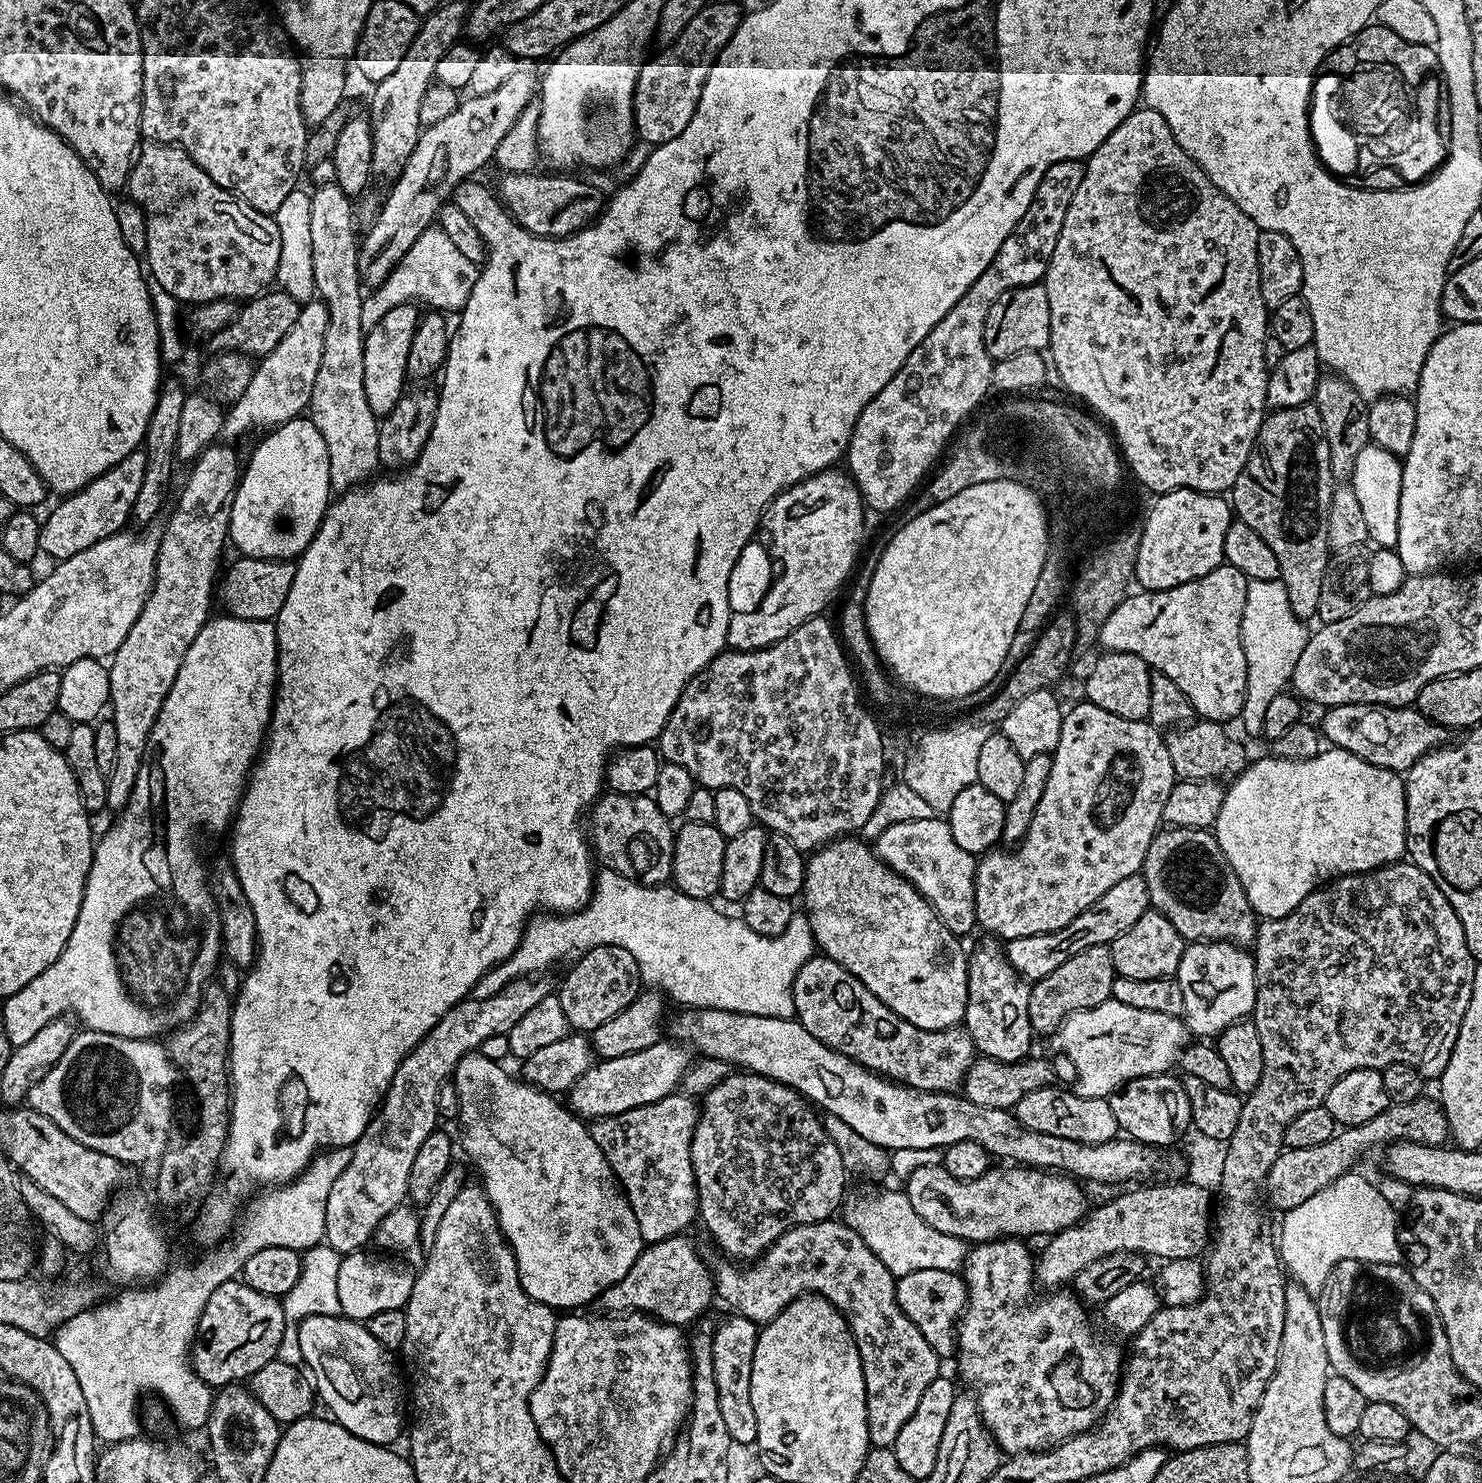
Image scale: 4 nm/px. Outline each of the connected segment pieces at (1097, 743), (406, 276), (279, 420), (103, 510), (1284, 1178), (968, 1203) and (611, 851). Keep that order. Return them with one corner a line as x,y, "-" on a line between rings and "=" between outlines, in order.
1087,702
1076,704
1071,709
1070,707
1064,713
1064,721
1062,722
1062,734
1058,738
1058,746
1056,751
1051,753
1052,765
1050,766
1050,778
1046,782
1046,790
1042,790
1042,798
1038,798
1038,806
1034,810
1034,818
1030,818
1030,826
1026,830
1026,834
1020,843
1015,845
1008,852
1000,852
1001,850
993,850
985,852
976,861
976,881
974,882
974,906
976,907
976,922
982,929
985,928
987,935
992,938
999,937
1001,941
1007,942
1014,938
1026,938
1034,934
1046,934
1047,932
1057,932
1066,927
1070,922
1074,922
1074,918
1078,918
1078,914
1082,914
1082,910
1086,910
1094,902
1098,902
1098,898
1102,898
1102,894
1106,894
1106,890
1110,890
1110,886
1118,886
1118,882
1122,882
1122,878
1130,878
1137,875
1143,869
1144,859
1146,858
1146,850
1150,846
1150,842
1156,836
1158,829
1161,827
1164,818
1164,807
1166,806
1166,798
1170,798
1170,790
1176,784
1177,778
1174,774
1174,766
1170,762
1170,750
1166,750
1164,745
1164,736
1161,729
1148,723
1147,720
1131,720
1130,718
1118,718
1118,714
1110,714
1110,710
1102,710
1102,706
1094,706
=
433,224
418,236
418,240
392,268
391,274
380,287
364,296
361,315
362,330
367,334
390,310
396,309
398,305
413,302
424,302
431,309
450,314
463,311
479,276
479,265
459,252
454,242
447,237
446,232
438,224
=
313,298
300,309
298,319
286,338
274,346
256,364
256,373
250,378
250,386
242,393
236,403
227,409
222,420
225,437
244,436
255,428
272,430
288,420
297,419
300,412
309,407
314,394
314,378
318,378
318,366
322,366
322,346
326,342
328,308
324,301
=
137,450
126,454
122,462
110,466
98,478
94,478
84,488
65,495
64,500
48,517
43,517
40,526
40,550
46,557
53,556
59,562
74,554
82,554
82,550
90,550
94,542
102,542
102,538
110,538
115,532
129,523
134,506
134,498
138,498
138,490
142,490
142,478
146,478
148,453
=
1421,1098
1414,1102
1401,1104
1389,1103
1378,1118
1370,1118
1370,1122
1360,1124
1356,1128
1344,1128
1337,1131
1330,1142
1322,1142
1322,1146
1310,1146
1303,1150
1284,1148
1280,1156
1270,1166
1270,1174
1266,1181
1266,1196
1274,1207
1280,1208
1281,1213
1288,1212
1294,1206
1302,1206
1306,1198
1314,1198
1318,1190
1330,1186
1338,1178
1357,1167
1363,1152
1371,1148
1394,1144
1398,1140
1409,1140
1418,1144
1443,1145
1444,1139
1449,1139
1450,1125
1445,1116
1443,1107
1435,1099
=
943,1163
920,1166
903,1181
902,1191
908,1197
910,1206
914,1206
914,1214
918,1214
918,1218
922,1218
926,1226
934,1226
934,1230
942,1230
942,1234
957,1236
965,1242
1028,1238
1028,1235
1049,1238
1068,1227
1074,1227
1089,1211
1090,1204
1075,1179
1064,1174
1037,1174
1023,1166
1005,1168
1008,1168
1005,1172
989,1170
973,1180
958,1180
947,1172
=
605,791
590,809
590,848
601,865
639,884
664,886
672,878
673,821
658,810
651,795
631,796

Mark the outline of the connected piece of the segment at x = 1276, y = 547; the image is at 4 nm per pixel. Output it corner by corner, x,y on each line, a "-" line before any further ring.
1309,402
1302,406
1290,406
1289,408
1278,408
1269,411
1264,417
1262,426
1256,435
1256,445
1252,447
1250,458
1246,462
1246,466
1242,470
1242,474
1238,474
1238,478
1234,482
1234,486
1230,489
1230,503
1233,507
1233,513
1240,519
1246,522
1246,526
1250,526
1252,530
1268,546
1274,551
1274,556
1278,560
1280,581
1287,592
1287,597
1290,599
1290,608
1294,610
1294,614
1302,622
1308,621
1308,618
1313,619
1316,616
1319,595
1322,592
1322,580
1325,578
1328,562
1331,560
1331,548
1329,546
1329,508
1332,501
1334,491
1334,477
1330,470
1330,446
1326,446
1326,438
1322,430
1322,414
1318,414
1315,403

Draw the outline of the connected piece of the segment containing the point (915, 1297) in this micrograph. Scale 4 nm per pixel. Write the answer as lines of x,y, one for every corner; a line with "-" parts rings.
914,1270
910,1274
899,1277
896,1281
896,1301
910,1322
916,1324
917,1330
930,1342
932,1349
941,1358
951,1357
956,1351
956,1326
968,1302
968,1288
964,1285
964,1277
959,1271
950,1270

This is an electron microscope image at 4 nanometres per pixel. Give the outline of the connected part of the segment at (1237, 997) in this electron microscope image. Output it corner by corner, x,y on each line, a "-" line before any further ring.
1201,940
1185,947
1174,979
1182,990
1182,1019
1193,1037
1215,1038
1222,1030
1245,1019
1256,1007
1256,961
1244,952
1247,951
1241,945
1231,944
1229,940

